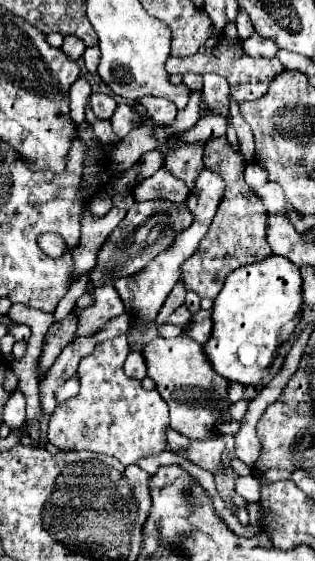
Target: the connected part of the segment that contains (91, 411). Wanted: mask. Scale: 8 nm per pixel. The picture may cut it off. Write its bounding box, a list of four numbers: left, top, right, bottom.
[51,337,169,465]

